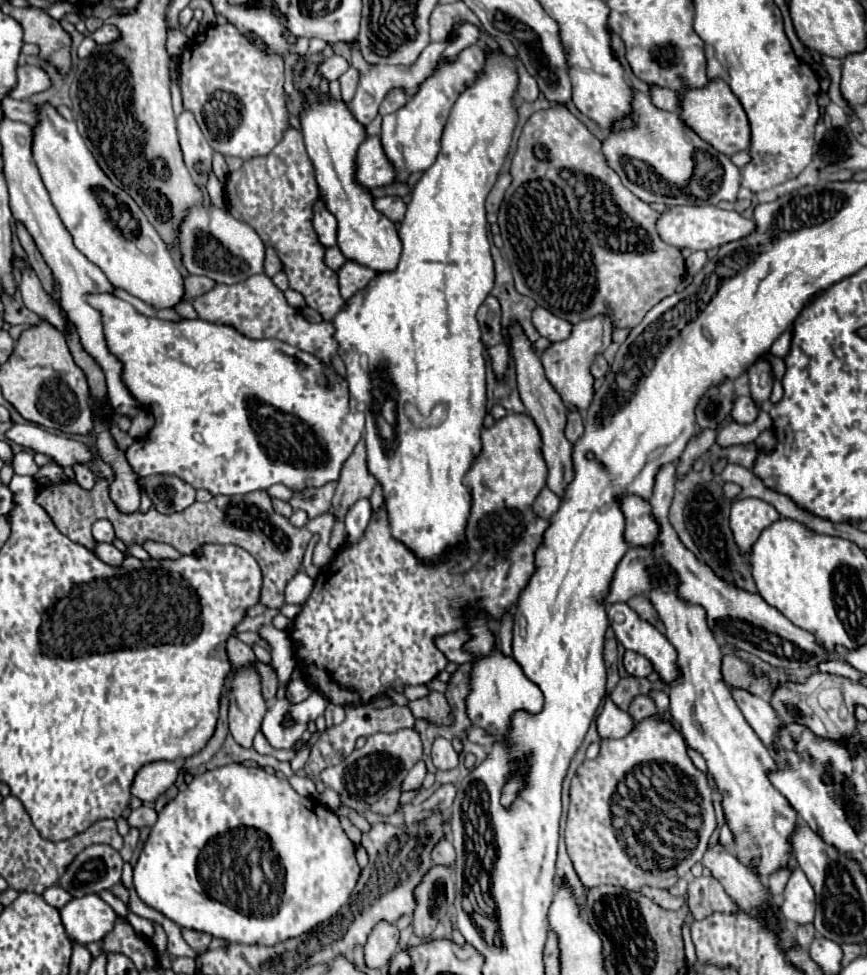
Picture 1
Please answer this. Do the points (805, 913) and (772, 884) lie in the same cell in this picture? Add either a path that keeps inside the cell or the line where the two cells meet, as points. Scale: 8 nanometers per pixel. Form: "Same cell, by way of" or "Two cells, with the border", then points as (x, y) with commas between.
Two cells, with the border (779, 902), (781, 901), (781, 896), (783, 894), (783, 891), (785, 890), (785, 885), (788, 883), (791, 867)

